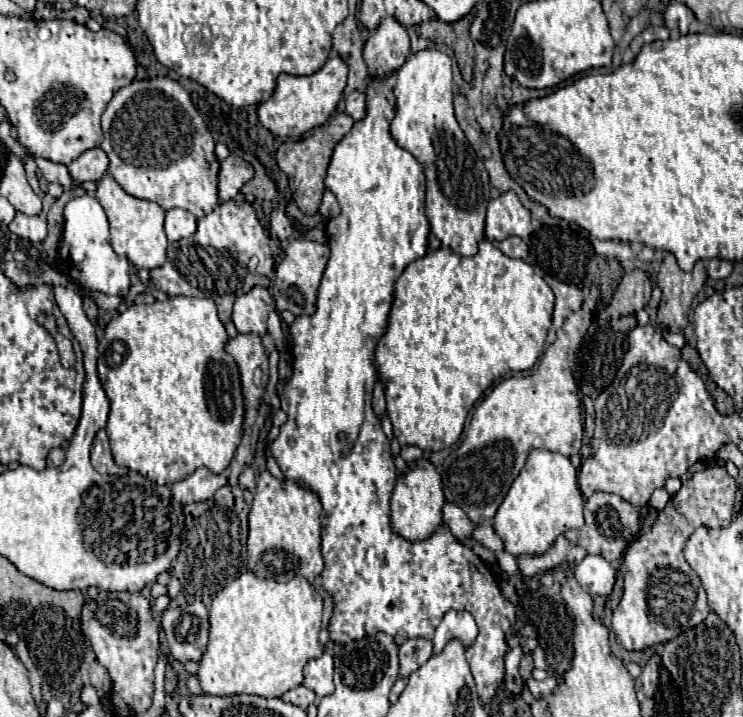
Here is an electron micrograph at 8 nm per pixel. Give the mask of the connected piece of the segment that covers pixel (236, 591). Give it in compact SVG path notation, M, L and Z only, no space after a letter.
M244 571L228 587L224 587L210 605L210 635L208 647L198 663L198 681L208 695L260 695L282 697L292 687L302 685L302 667L308 659L322 655L318 631L322 621L322 597L304 577L294 577L288 583L274 579L258 579L254 573Z

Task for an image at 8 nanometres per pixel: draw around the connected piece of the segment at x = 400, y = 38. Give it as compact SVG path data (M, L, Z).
M392 17L384 19L364 45L364 63L370 77L396 73L410 55L410 39L406 29Z

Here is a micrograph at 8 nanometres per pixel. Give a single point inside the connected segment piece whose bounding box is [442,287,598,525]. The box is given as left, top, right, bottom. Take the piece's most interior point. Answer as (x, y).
(540, 409)

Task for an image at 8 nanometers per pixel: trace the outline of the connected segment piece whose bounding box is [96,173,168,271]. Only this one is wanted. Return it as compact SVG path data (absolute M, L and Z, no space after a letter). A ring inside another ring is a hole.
M106 173L100 179L96 197L100 201L100 205L104 207L108 221L110 221L110 243L112 249L118 255L128 257L130 263L134 263L138 269L156 269L164 265L166 259L166 249L168 249L168 239L164 233L164 215L166 211L152 201L144 201L144 199L136 199L130 197L116 181L110 173Z

